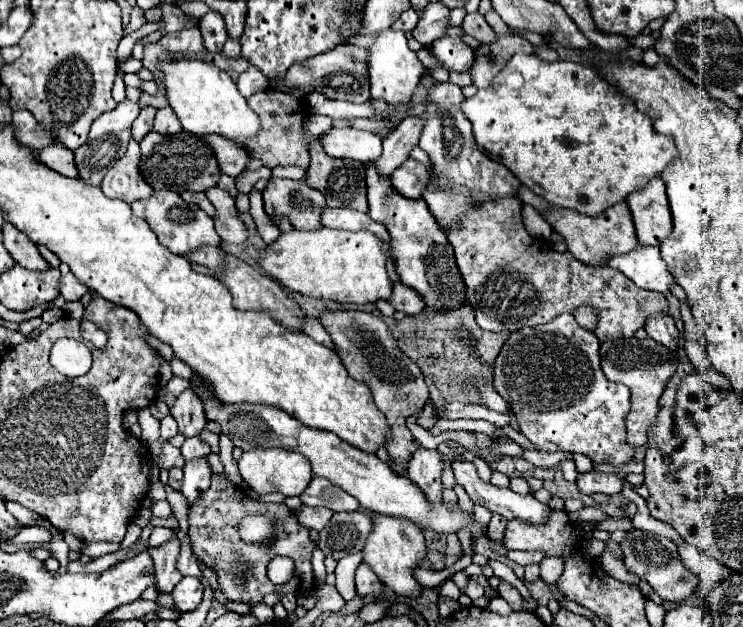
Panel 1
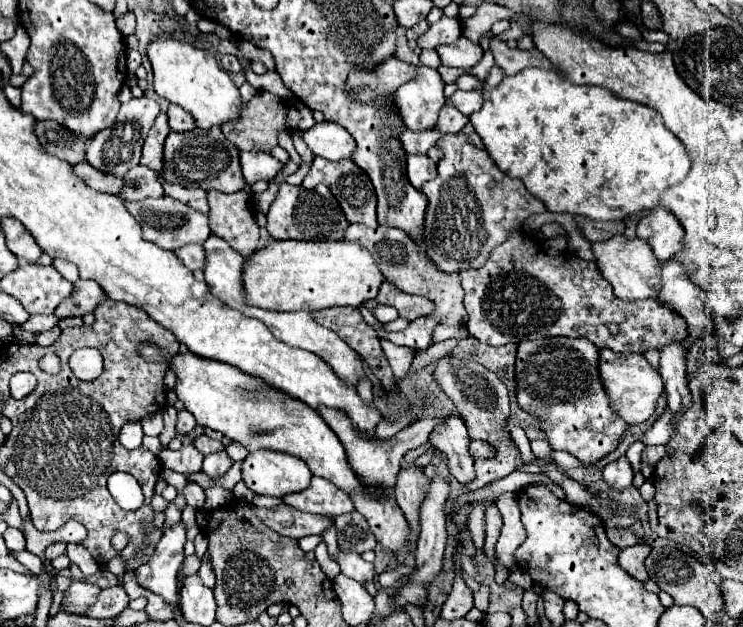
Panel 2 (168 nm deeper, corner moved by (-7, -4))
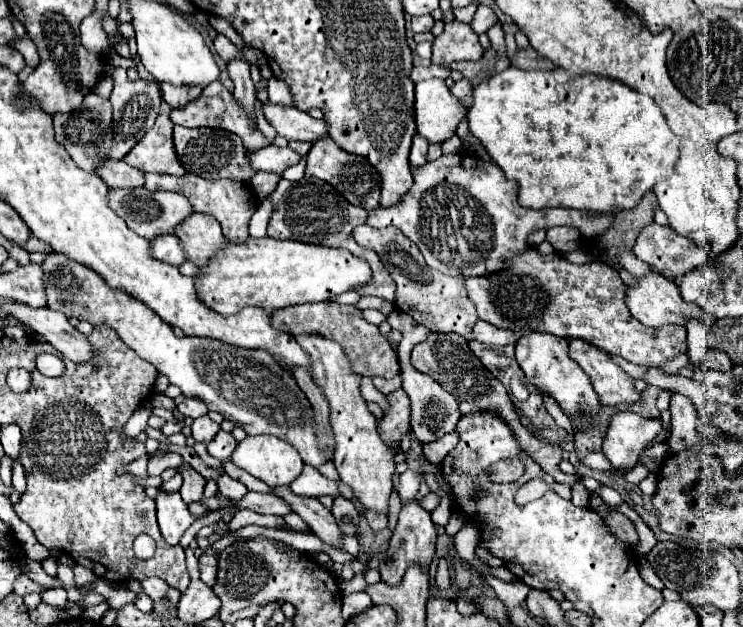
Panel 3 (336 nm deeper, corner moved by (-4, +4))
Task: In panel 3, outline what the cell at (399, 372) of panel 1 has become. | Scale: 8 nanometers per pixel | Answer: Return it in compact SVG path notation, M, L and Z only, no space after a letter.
M410 500L408 504L402 506L398 526L390 538L390 546L386 550L386 560L380 564L380 578L386 584L398 586L402 582L402 576L408 566L420 564L422 568L430 568L432 556L434 556L434 544L436 544L436 526L430 520L430 514L420 508L418 500Z

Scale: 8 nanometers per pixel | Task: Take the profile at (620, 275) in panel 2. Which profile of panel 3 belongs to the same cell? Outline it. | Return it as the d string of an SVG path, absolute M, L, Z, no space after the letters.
M646 274L640 278L638 286L626 286L628 290L628 298L626 298L626 304L632 312L632 316L636 320L640 320L644 326L648 328L662 328L662 326L668 326L668 324L680 324L680 326L686 326L686 322L690 318L698 318L702 316L702 308L698 308L696 304L688 304L682 300L680 292L678 292L678 286L676 282L660 276L660 274Z

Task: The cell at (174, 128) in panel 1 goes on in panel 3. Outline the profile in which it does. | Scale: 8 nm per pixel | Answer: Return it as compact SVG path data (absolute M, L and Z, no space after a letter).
M162 84L164 100L172 108L182 108L190 100L194 100L202 92L202 86L174 86L174 84Z

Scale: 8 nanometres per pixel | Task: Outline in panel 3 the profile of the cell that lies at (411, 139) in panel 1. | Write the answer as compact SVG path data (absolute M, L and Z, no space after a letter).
M466 78L458 80L450 90L452 90L452 94L458 96L458 100L460 100L466 108L472 106L472 86L470 86L470 82L468 82Z

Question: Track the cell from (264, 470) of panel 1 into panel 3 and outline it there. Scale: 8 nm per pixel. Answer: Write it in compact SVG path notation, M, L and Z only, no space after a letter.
M246 436L234 448L232 462L236 466L244 468L246 472L250 472L252 476L256 476L258 480L266 482L272 488L288 486L292 480L298 478L298 474L302 472L302 466L304 466L298 450L294 450L294 446L290 446L288 442L284 442L284 440L276 438L276 436Z

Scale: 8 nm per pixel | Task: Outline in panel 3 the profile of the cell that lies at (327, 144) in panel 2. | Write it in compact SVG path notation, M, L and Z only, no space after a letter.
M266 102L262 106L262 114L276 132L288 140L318 142L320 138L328 138L326 120L314 120L308 112L300 112L294 106Z

